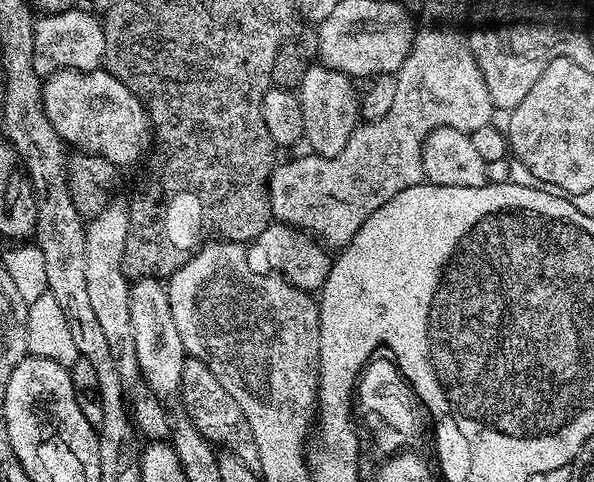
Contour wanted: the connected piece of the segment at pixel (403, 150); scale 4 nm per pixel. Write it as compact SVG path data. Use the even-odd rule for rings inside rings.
M428 26L425 30L424 27L417 29L414 44L410 48L410 52L406 56L402 68L396 74L394 104L390 107L390 112L386 112L386 116L382 116L382 120L378 120L377 122L364 122L363 124L357 125L356 131L350 136L350 140L346 144L346 148L342 148L342 152L338 152L338 156L323 158L321 154L311 153L293 157L291 159L293 162L281 161L273 169L272 177L269 178L267 185L268 198L272 202L272 217L277 223L291 226L301 232L307 232L311 237L323 243L325 247L331 248L331 246L336 246L335 248L343 248L356 235L358 228L362 228L362 224L366 224L366 220L370 220L370 216L374 216L374 212L378 212L378 208L382 208L382 204L386 204L386 200L394 200L394 196L398 196L398 192L402 192L411 186L421 185L425 181L423 172L423 146L424 141L426 141L428 134L432 130L439 128L439 126L449 126L450 128L467 132L477 130L491 123L493 109L490 92L486 92L486 80L482 80L482 72L474 60L472 50L468 47L467 33L463 29L461 31L451 30L448 26Z

